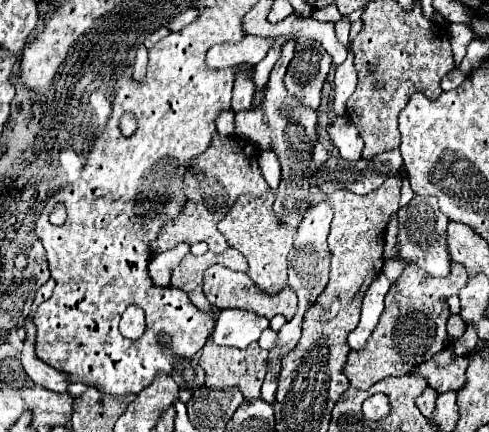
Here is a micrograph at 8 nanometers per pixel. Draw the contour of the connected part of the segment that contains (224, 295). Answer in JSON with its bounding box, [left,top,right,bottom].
[204,265,296,321]

